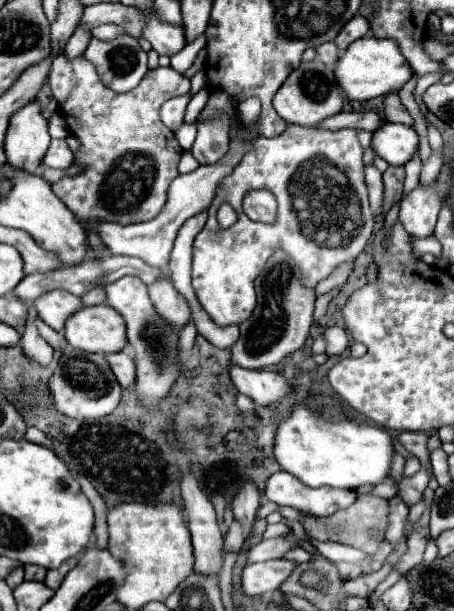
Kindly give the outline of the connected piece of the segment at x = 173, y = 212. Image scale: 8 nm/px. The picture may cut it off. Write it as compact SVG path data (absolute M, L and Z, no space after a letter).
M251 97L251 99L243 101L237 111L239 111L239 119L241 119L243 127L247 129L247 131L245 131L245 137L243 137L243 139L237 139L237 141L231 141L231 143L229 143L229 153L227 153L219 163L215 163L215 165L203 165L203 167L197 167L193 173L175 177L173 183L169 185L169 191L167 191L167 203L165 203L165 207L161 209L161 213L159 213L155 219L145 221L145 223L135 223L135 225L117 225L117 223L101 223L101 221L95 221L93 227L99 229L99 235L101 235L103 243L107 245L107 249L109 249L113 255L139 257L139 259L143 259L147 265L159 267L159 269L167 267L167 263L169 263L169 253L171 253L171 249L173 249L173 241L175 241L175 235L177 235L177 231L181 229L181 225L183 225L189 217L193 217L193 215L209 209L211 199L213 199L213 195L215 195L217 183L229 173L229 169L233 169L233 167L241 161L241 157L243 157L243 153L245 153L245 149L247 149L247 141L253 139L253 137L257 137L257 135L253 133L253 123L257 121L257 115L259 115L259 111L261 111L261 103L259 103L255 97Z

